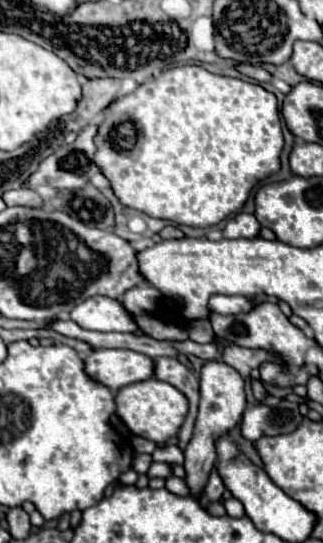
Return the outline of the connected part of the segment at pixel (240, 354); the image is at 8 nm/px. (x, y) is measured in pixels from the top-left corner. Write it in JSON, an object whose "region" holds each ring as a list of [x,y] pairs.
{"region":[[[227,345],[223,347],[223,361],[227,365],[231,365],[233,369],[237,369],[245,379],[249,377],[249,373],[259,367],[259,363],[267,361],[273,357],[263,351],[263,349],[245,349],[245,347],[237,347],[237,345]]]}

